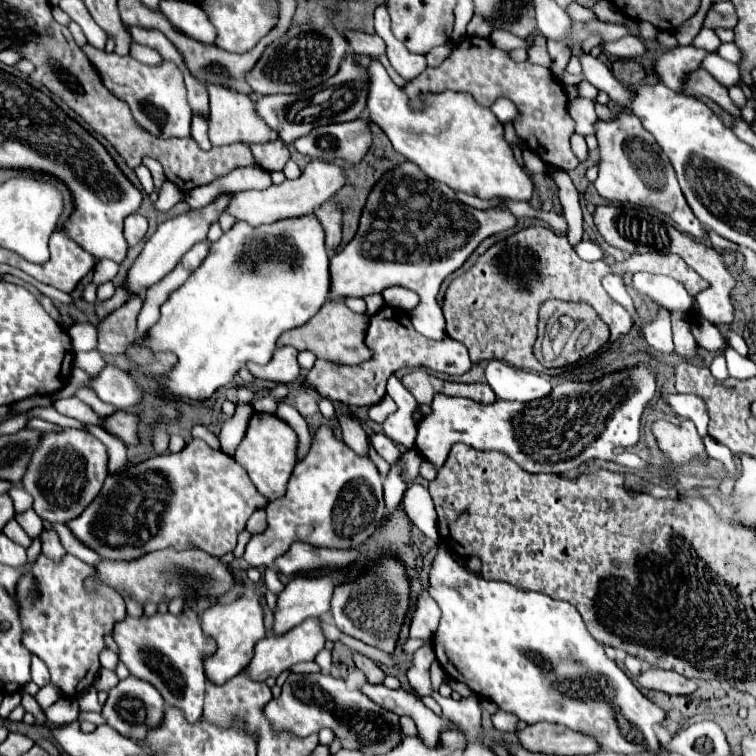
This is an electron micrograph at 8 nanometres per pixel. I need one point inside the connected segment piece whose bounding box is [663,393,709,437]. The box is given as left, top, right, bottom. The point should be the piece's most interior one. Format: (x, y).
(690, 406)

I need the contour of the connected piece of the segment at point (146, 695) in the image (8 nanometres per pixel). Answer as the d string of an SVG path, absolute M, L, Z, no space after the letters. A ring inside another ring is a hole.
M129 675L127 679L119 681L109 691L109 697L103 705L103 717L121 735L125 735L129 739L143 739L147 731L151 731L153 727L157 727L157 723L161 723L163 709L165 709L165 701L161 699L159 691L151 683L145 683L145 681Z

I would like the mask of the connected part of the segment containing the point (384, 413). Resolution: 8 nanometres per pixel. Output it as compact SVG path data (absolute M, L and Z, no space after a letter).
M385 395L377 405L373 405L373 407L369 407L369 419L373 419L375 423L383 423L391 413L395 413L397 411L397 405L395 405L395 401L389 397L389 395Z

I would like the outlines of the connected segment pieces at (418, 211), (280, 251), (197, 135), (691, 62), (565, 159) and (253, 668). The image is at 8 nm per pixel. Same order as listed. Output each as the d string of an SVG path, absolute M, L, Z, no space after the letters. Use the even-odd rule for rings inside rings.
M405 161L397 169L385 173L381 181L373 187L367 205L361 215L359 231L353 237L353 241L339 251L331 259L331 299L345 299L345 297L365 297L371 293L381 293L383 289L391 285L401 285L405 289L411 289L419 295L420 302L411 311L411 322L413 327L433 339L445 339L445 318L441 306L437 300L439 287L447 275L457 271L471 253L479 247L479 243L495 233L501 233L505 229L511 229L517 225L517 217L505 207L497 205L487 211L473 209L469 205L463 205L451 187L445 183L429 179L417 165Z
M313 213L259 227L237 221L229 233L225 233L217 243L211 243L209 255L197 271L193 271L185 285L161 305L161 319L151 329L149 345L153 349L171 349L179 355L177 365L167 375L169 393L173 397L209 399L219 387L231 383L247 361L265 365L273 357L277 337L289 329L303 327L321 309L327 297L329 259L325 251L325 231ZM261 245L269 245L263 247L269 259L257 263L255 257L259 255Z
M193 113L193 119L191 119L191 137L199 143L199 147L203 151L209 151L211 149L211 141L209 141L209 115L199 115L199 113Z
M675 47L655 61L655 73L661 77L661 83L681 93L685 75L699 69L707 55L709 51L699 47Z
M467 37L439 67L427 67L419 77L403 87L415 109L421 107L421 93L437 93L445 89L469 93L483 107L491 107L499 97L511 99L521 113L515 121L517 135L527 141L527 145L537 155L541 155L547 165L559 167L563 171L571 171L579 165L579 159L571 151L569 143L571 135L575 133L575 123L567 113L567 95L563 91L563 85L551 75L547 67L533 63L515 63L507 51L497 49L489 39Z
M306 619L300 625L294 627L283 635L269 635L261 639L255 647L255 661L247 665L247 671L251 679L265 681L267 677L279 677L281 671L289 669L295 663L301 661L313 661L315 655L325 647L325 635L321 629L321 619Z

